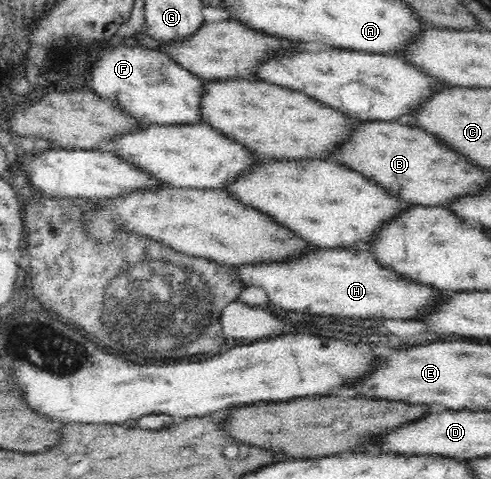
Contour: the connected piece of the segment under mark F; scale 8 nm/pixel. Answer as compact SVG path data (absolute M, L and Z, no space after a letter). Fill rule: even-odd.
M146 46L108 47L98 50L95 65L88 71L87 85L98 96L112 100L126 114L140 120L144 125L190 125L202 122L202 93L204 79L192 74L162 50Z

